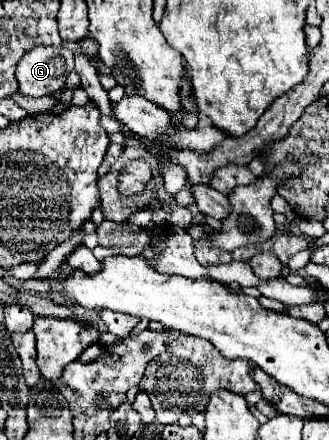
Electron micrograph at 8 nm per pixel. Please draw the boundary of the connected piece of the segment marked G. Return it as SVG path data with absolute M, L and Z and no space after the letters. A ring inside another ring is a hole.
M34 47L18 63L20 93L44 97L58 91L74 69L74 53L66 47Z

